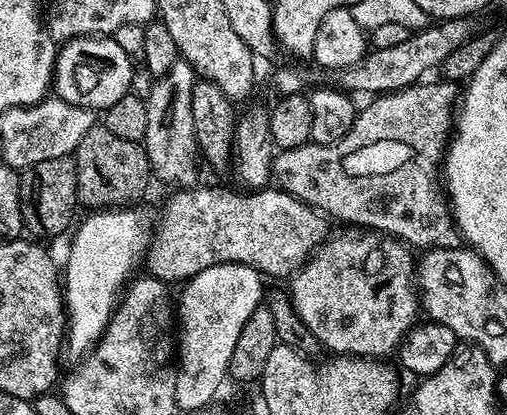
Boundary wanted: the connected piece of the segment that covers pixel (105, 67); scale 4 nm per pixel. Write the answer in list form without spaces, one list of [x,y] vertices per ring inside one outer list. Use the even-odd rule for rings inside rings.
[[[98,35],[96,37],[75,37],[64,42],[57,51],[57,68],[52,88],[56,96],[69,104],[92,111],[104,111],[111,107],[111,103],[119,103],[123,95],[127,95],[131,87],[132,73],[135,68],[134,58],[112,36]]]

